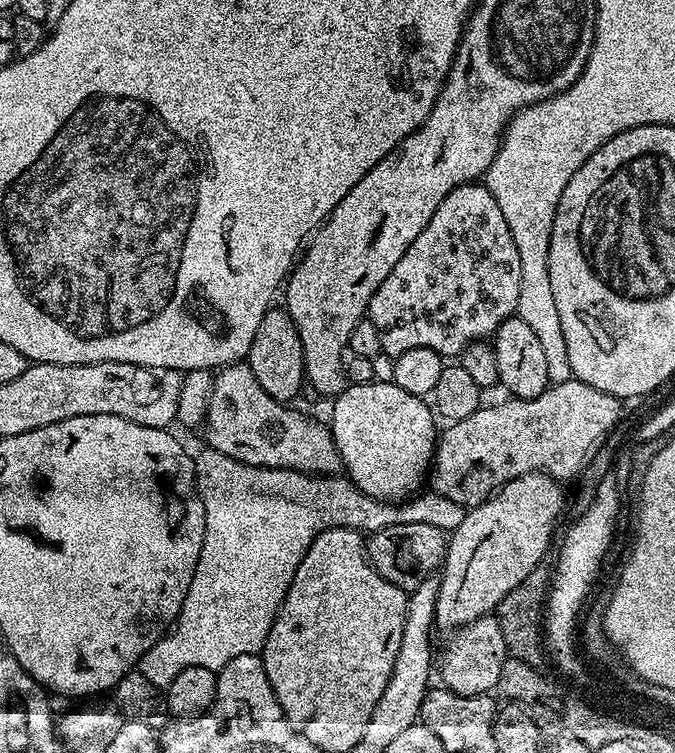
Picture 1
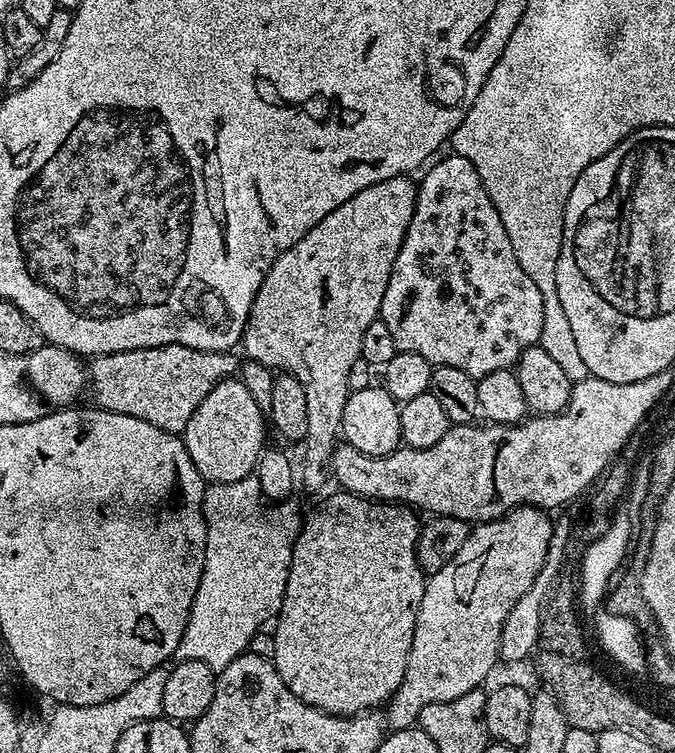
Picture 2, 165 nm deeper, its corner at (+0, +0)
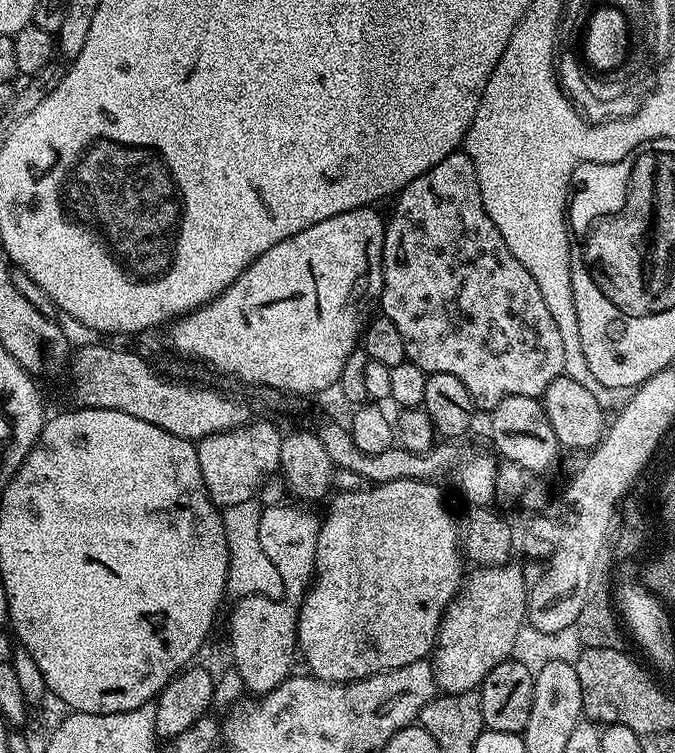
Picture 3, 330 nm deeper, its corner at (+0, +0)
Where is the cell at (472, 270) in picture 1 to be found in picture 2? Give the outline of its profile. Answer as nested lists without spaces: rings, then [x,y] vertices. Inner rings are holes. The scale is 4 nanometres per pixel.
[[[448,154],[445,160],[439,160],[437,159],[423,173],[425,176],[418,180],[416,209],[412,215],[406,238],[398,250],[398,258],[394,262],[386,286],[386,294],[382,294],[379,319],[384,320],[390,334],[394,334],[394,342],[399,351],[422,354],[422,358],[426,358],[433,366],[454,366],[454,370],[466,370],[466,374],[481,378],[496,370],[511,369],[527,348],[539,345],[544,322],[542,290],[538,290],[538,286],[534,286],[530,274],[526,274],[526,270],[522,270],[522,266],[518,266],[518,258],[514,258],[514,246],[510,246],[506,226],[502,226],[502,218],[498,218],[498,210],[494,210],[494,202],[490,202],[490,194],[486,190],[486,186],[482,186],[482,178],[478,178],[478,170],[474,170],[474,166],[466,158],[455,154]]]

